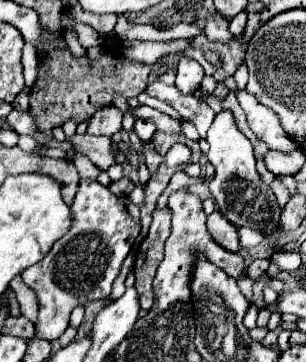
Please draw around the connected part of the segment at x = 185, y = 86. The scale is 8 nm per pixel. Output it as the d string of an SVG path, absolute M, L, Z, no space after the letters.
M189 57L179 59L175 87L181 93L193 93L201 85L201 77L203 77L203 67L195 59L189 59Z

